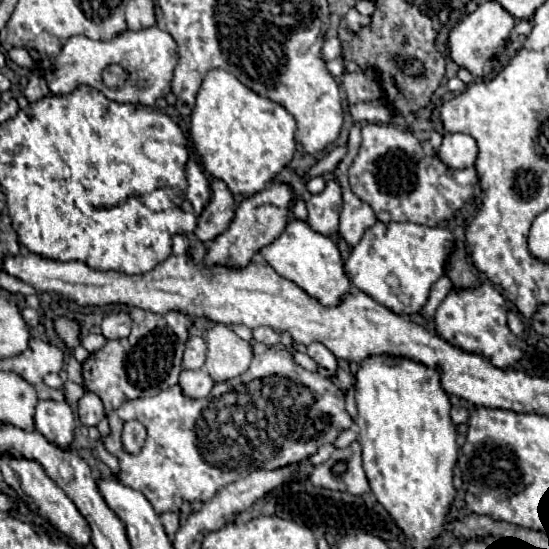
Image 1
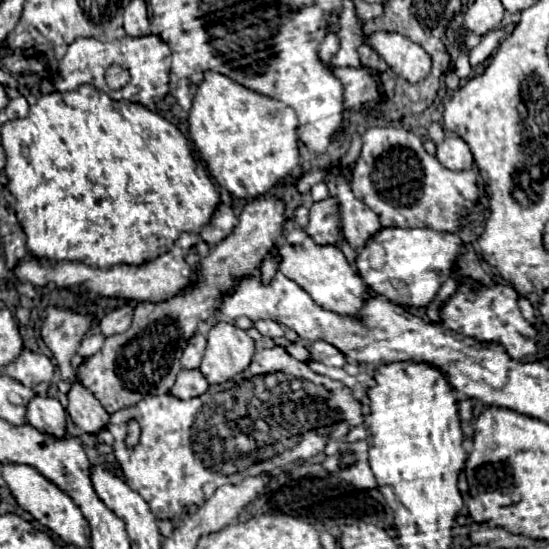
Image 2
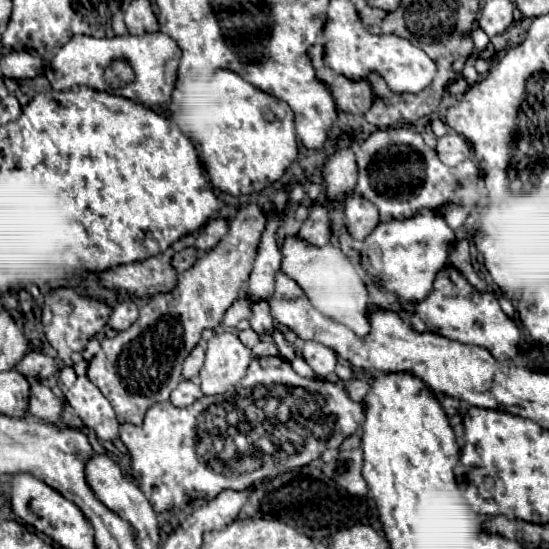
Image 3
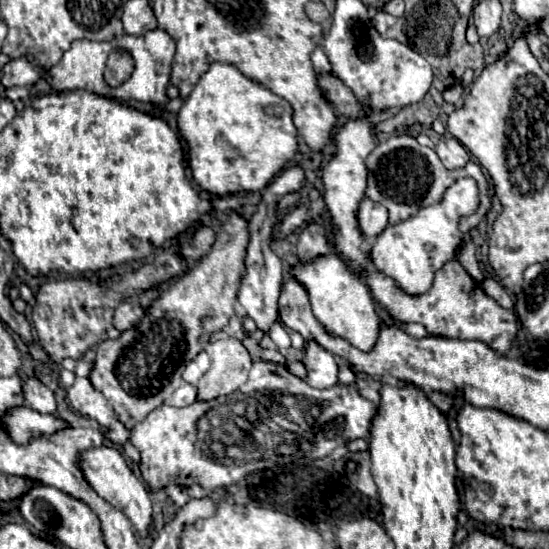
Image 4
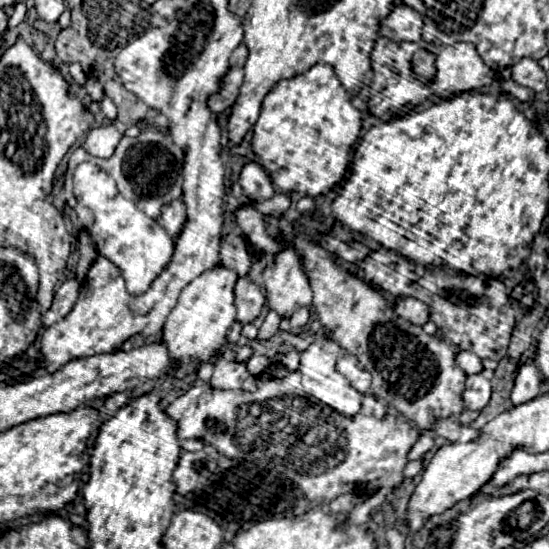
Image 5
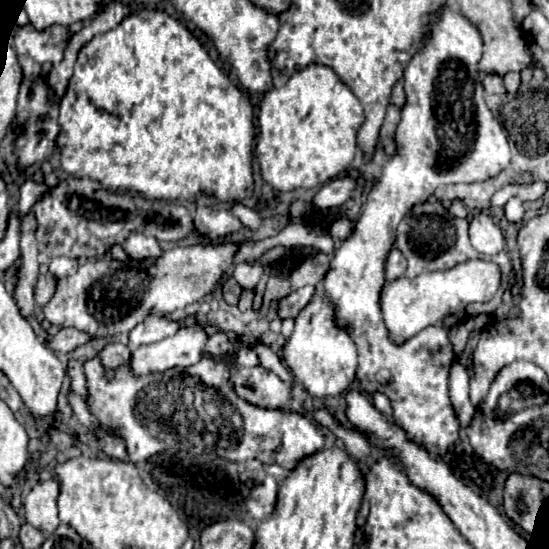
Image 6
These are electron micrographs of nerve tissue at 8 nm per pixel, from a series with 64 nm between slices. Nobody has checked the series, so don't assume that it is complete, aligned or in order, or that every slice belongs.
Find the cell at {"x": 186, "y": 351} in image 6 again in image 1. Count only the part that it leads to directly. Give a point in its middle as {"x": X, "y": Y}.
{"x": 228, "y": 356}

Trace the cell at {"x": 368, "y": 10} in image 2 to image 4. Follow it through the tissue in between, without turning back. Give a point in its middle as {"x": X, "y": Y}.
{"x": 383, "y": 21}

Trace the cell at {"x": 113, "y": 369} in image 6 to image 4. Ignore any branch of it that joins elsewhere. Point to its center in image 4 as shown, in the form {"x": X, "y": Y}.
{"x": 185, "y": 395}

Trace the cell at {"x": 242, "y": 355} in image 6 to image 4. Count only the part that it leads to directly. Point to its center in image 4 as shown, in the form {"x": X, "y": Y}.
{"x": 296, "y": 367}

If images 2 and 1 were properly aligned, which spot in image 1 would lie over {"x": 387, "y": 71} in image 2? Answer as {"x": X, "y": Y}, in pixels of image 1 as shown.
{"x": 384, "y": 77}

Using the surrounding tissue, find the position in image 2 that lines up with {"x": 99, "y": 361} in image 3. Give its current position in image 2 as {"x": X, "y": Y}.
{"x": 94, "y": 363}

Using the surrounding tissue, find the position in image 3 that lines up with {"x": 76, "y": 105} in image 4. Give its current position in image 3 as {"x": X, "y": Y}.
{"x": 80, "y": 102}

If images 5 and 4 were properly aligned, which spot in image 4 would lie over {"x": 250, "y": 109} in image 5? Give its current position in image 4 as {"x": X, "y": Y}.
{"x": 301, "y": 112}

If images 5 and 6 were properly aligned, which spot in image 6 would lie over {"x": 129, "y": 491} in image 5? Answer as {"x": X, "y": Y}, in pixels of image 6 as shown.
{"x": 306, "y": 533}

